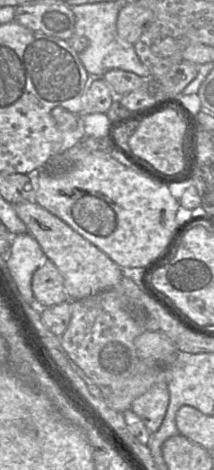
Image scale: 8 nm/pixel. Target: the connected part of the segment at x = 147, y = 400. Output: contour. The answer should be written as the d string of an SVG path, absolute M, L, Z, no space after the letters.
M159 382L134 399L130 409L141 418L149 432L154 433L165 417L168 404L167 382Z

